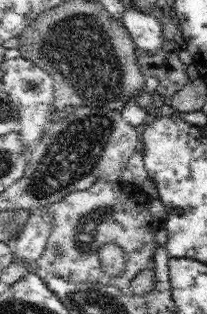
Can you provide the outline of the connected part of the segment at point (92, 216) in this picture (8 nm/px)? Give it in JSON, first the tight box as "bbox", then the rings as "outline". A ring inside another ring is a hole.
{"bbox":[34,179,160,293],"outline":[[[98,179],[90,188],[69,192],[62,200],[46,205],[52,213],[53,228],[42,256],[34,262],[35,269],[50,273],[70,282],[100,282],[111,284],[120,292],[132,293],[130,282],[141,270],[150,267],[158,244],[154,239],[160,222],[150,213],[151,198],[144,187]],[[116,243],[124,251],[124,272],[109,276],[95,258],[95,253],[105,244]],[[56,248],[60,254],[56,253]]]}

